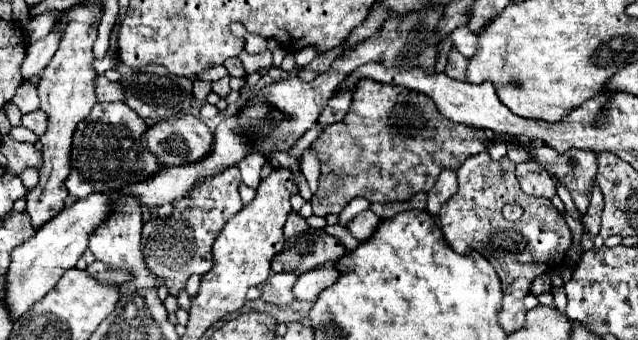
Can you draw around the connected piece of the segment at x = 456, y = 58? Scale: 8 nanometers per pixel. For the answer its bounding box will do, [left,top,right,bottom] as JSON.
[444,47,466,81]

